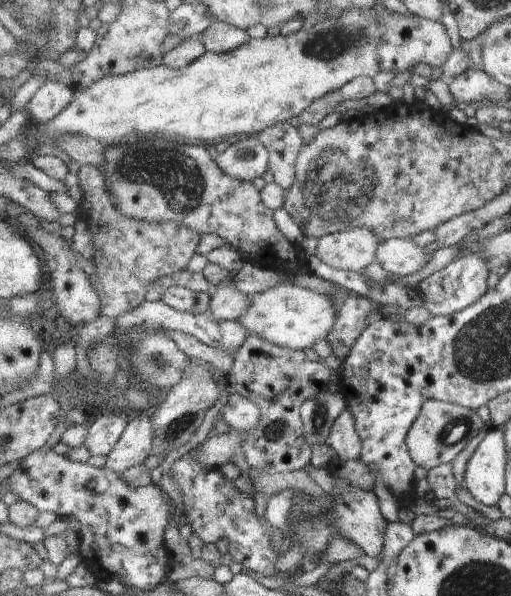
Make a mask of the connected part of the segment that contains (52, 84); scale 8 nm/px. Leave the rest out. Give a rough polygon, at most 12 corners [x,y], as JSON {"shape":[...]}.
{"shape":[[48,81],[28,105],[32,121],[47,123],[73,103],[72,85]]}

